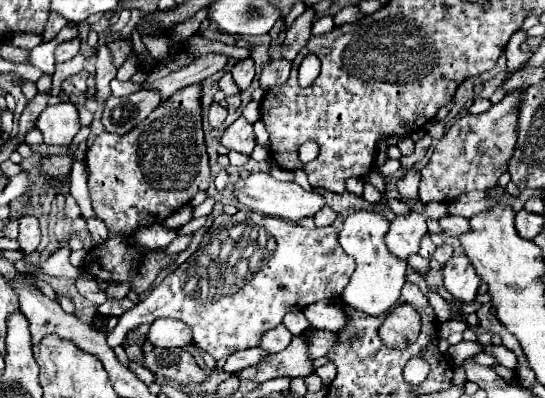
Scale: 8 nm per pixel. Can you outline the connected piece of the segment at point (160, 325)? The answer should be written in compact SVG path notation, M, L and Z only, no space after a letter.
M156 318L146 334L146 340L158 348L174 348L174 346L186 346L192 342L190 328L172 318Z

